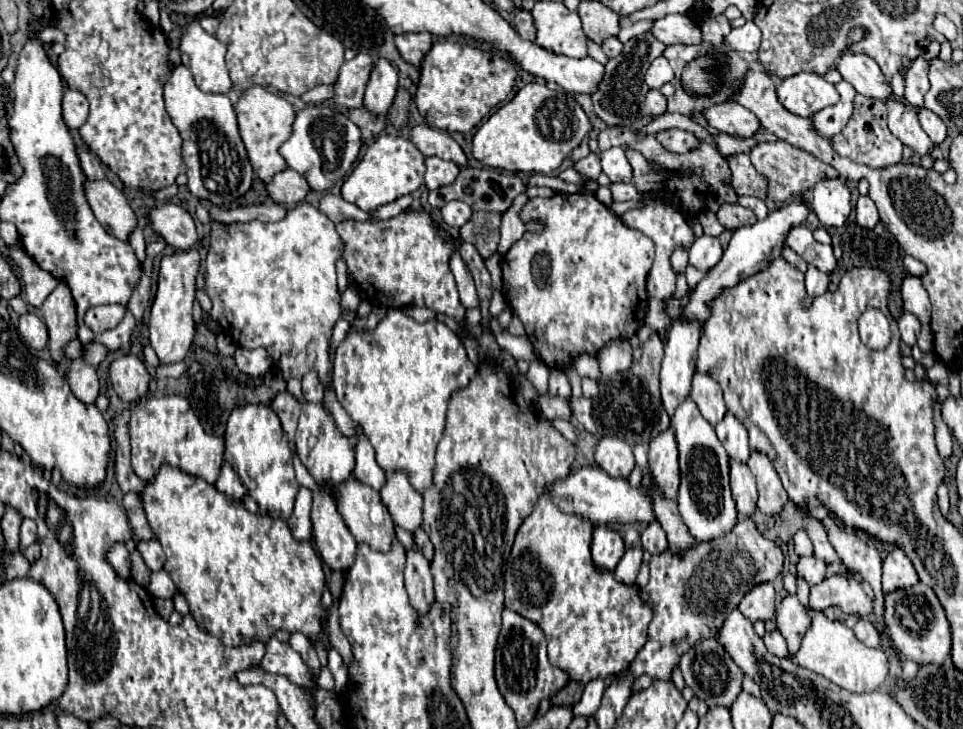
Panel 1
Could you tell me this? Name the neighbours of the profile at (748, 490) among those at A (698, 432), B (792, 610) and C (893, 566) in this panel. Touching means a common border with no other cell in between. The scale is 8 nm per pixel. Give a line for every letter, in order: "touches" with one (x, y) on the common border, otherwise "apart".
A: touches (730, 489)
B: apart
C: apart

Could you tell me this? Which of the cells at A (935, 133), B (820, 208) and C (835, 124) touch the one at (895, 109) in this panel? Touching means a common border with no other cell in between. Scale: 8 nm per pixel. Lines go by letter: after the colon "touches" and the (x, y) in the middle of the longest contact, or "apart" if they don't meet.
A: touches (923, 130)
B: apart
C: apart

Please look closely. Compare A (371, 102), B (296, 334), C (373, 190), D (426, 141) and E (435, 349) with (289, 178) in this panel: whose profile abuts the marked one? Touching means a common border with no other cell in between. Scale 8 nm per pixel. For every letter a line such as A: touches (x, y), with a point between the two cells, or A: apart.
A: apart
B: touches (297, 204)
C: apart
D: apart
E: apart

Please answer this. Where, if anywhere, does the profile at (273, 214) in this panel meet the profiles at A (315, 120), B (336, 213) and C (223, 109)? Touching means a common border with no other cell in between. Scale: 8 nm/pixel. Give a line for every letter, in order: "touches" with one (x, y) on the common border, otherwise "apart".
A: apart
B: apart
C: touches (214, 204)

